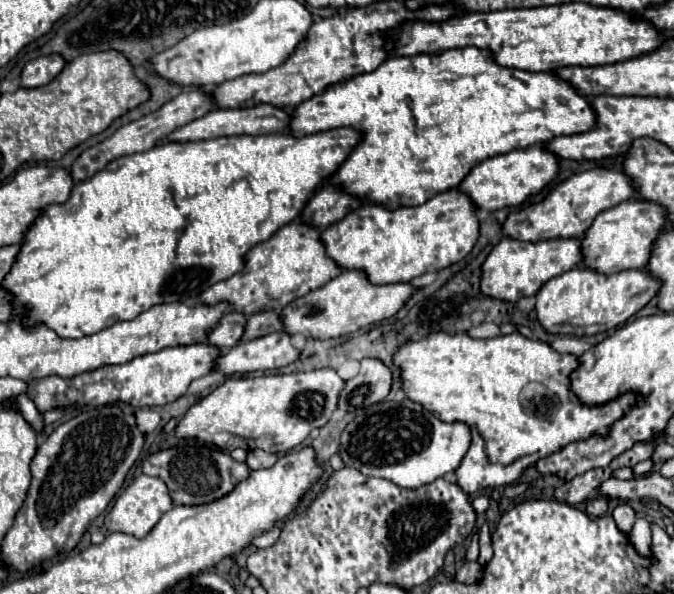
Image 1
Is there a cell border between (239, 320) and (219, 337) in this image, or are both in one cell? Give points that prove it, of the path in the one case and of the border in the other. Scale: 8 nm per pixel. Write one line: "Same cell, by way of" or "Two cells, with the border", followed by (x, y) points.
Same cell, by way of (225, 322)

